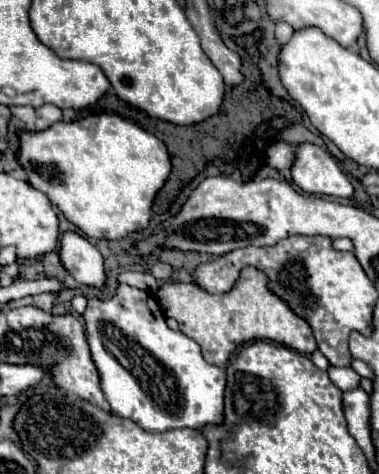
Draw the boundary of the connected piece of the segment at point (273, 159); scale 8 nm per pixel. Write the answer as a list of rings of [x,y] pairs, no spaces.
[[[274,143],[268,147],[268,165],[282,171],[282,169],[290,169],[294,165],[294,145],[290,143]]]

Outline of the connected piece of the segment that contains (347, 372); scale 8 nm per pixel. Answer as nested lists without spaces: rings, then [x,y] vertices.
[[[330,367],[328,373],[330,373],[330,381],[342,391],[350,391],[350,387],[360,387],[360,375],[352,373],[352,369]]]

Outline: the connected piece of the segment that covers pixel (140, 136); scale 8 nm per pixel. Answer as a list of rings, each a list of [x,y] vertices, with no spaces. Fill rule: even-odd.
[[[100,113],[100,115],[90,115],[86,119],[80,119],[80,121],[72,121],[72,123],[56,123],[52,125],[50,129],[46,131],[40,131],[40,133],[30,133],[30,131],[20,131],[20,153],[18,153],[18,161],[22,165],[22,169],[28,173],[28,183],[32,187],[36,187],[38,191],[46,193],[48,199],[64,213],[64,217],[74,223],[86,237],[92,237],[92,239],[124,239],[126,235],[130,233],[138,233],[142,229],[148,227],[150,219],[152,219],[152,203],[158,195],[158,191],[164,187],[164,183],[168,181],[170,177],[170,171],[172,171],[172,163],[170,163],[170,155],[168,155],[168,149],[166,145],[156,139],[152,133],[140,129],[138,125],[134,125],[132,121],[128,119],[122,119],[120,115],[108,115],[108,113]]]

